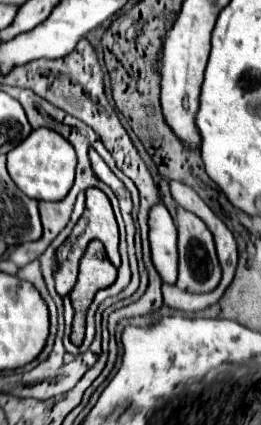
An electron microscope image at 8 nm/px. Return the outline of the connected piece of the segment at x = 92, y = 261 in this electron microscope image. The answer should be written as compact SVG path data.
M90 241L82 261L78 283L70 291L72 307L74 307L74 323L72 323L72 343L82 345L84 327L86 327L86 311L100 289L110 287L116 281L116 267L108 261L104 245L100 241Z

